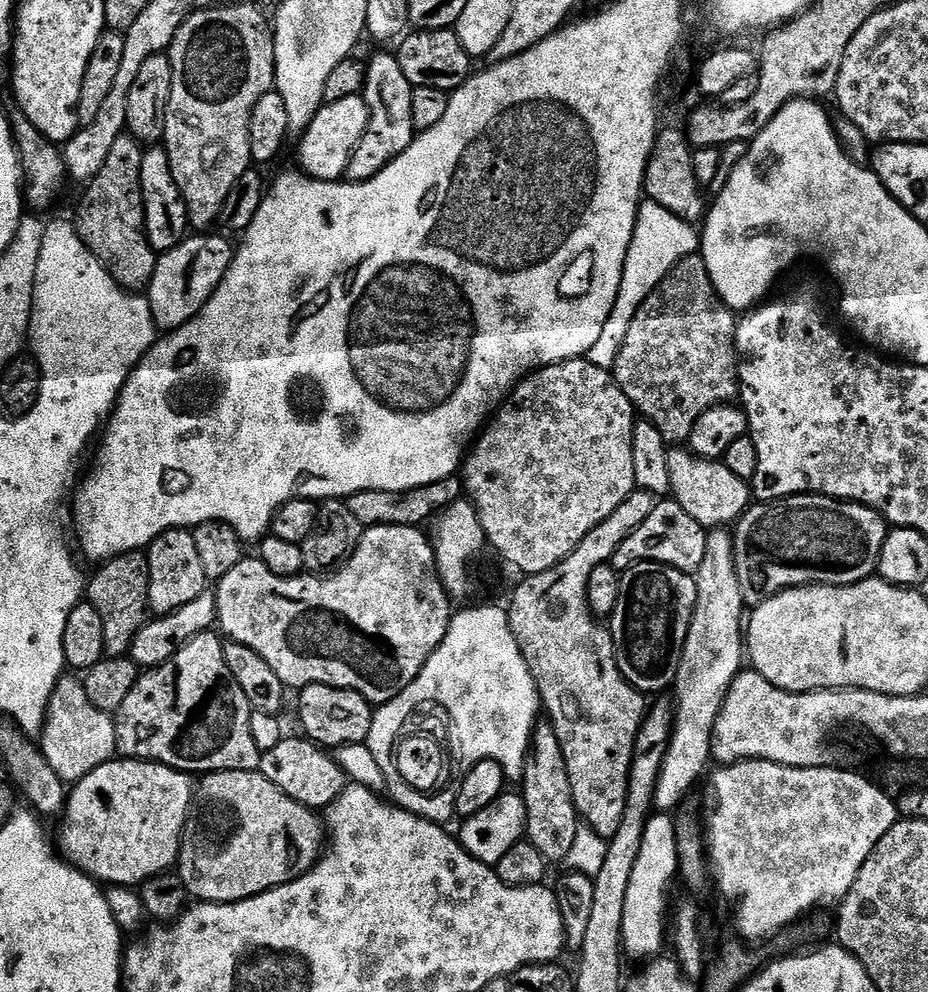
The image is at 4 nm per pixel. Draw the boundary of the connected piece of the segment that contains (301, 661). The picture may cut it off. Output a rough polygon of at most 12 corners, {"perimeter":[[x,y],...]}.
{"perimeter":[[365,528],[331,574],[242,559],[219,631],[285,689],[402,694],[453,601],[431,539]]}

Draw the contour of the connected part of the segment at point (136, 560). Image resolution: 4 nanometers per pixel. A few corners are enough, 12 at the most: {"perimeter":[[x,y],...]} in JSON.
{"perimeter":[[148,557],[101,563],[86,600],[105,656],[128,656],[150,619]]}

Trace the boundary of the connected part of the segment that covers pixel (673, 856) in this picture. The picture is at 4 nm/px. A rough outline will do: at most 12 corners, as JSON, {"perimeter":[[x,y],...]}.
{"perimeter":[[653,814],[626,886],[629,957],[659,957],[680,838]]}

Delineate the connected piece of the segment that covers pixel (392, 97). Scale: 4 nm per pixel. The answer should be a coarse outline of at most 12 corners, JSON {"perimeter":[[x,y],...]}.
{"perimeter":[[391,51],[366,64],[368,130],[347,179],[374,178],[412,145],[413,86]]}

